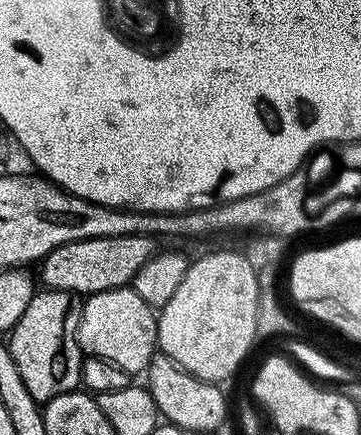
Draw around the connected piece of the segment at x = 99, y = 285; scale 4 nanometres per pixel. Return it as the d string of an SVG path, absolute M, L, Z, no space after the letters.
M148 235L128 237L92 237L84 241L72 241L52 249L41 260L42 279L52 291L69 291L75 297L104 293L108 289L120 289L133 284L136 273L156 254L155 240Z

